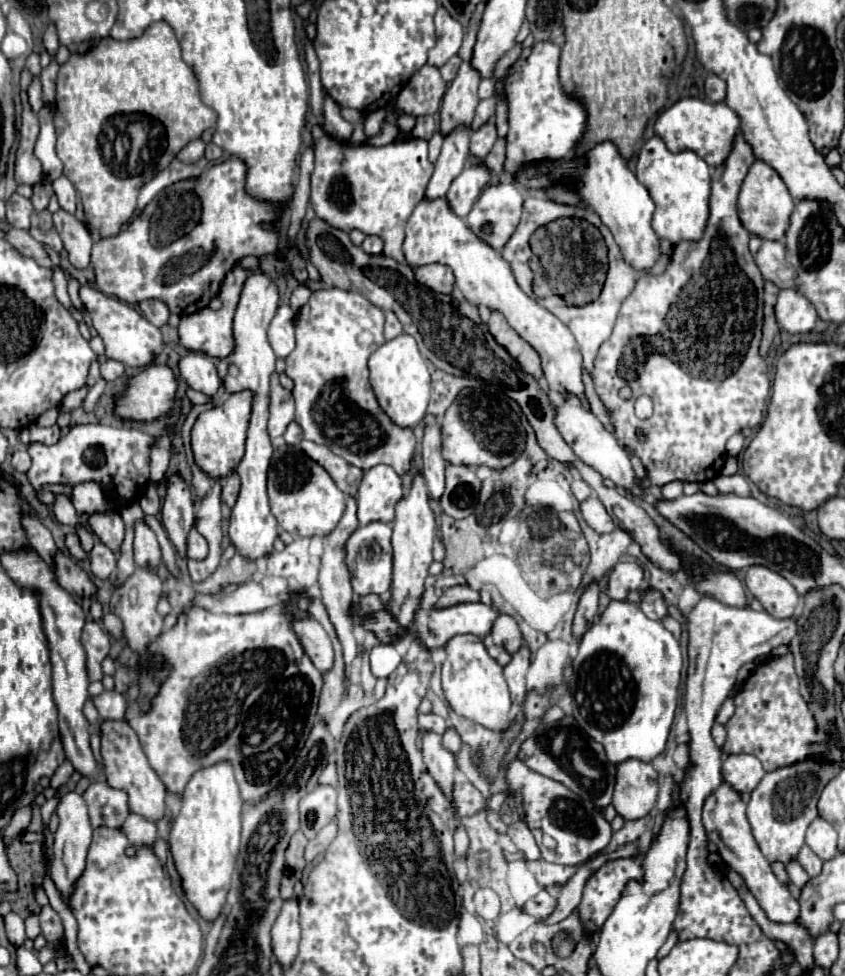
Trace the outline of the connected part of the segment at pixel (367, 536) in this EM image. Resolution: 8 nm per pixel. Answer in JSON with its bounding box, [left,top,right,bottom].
[347,523,393,595]

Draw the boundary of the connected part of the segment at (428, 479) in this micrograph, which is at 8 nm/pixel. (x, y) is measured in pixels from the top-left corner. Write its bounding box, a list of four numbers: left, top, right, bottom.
[423,417,445,501]

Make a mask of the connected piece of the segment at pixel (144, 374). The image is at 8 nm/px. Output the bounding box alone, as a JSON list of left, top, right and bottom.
[115,365,177,421]

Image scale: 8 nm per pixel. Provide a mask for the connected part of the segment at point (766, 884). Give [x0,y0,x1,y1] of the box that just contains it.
[703,781,799,923]

